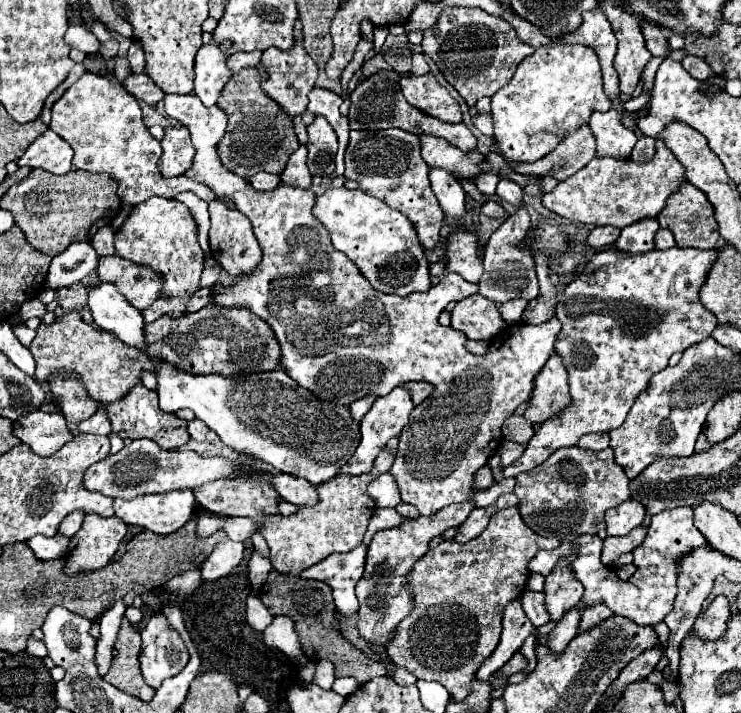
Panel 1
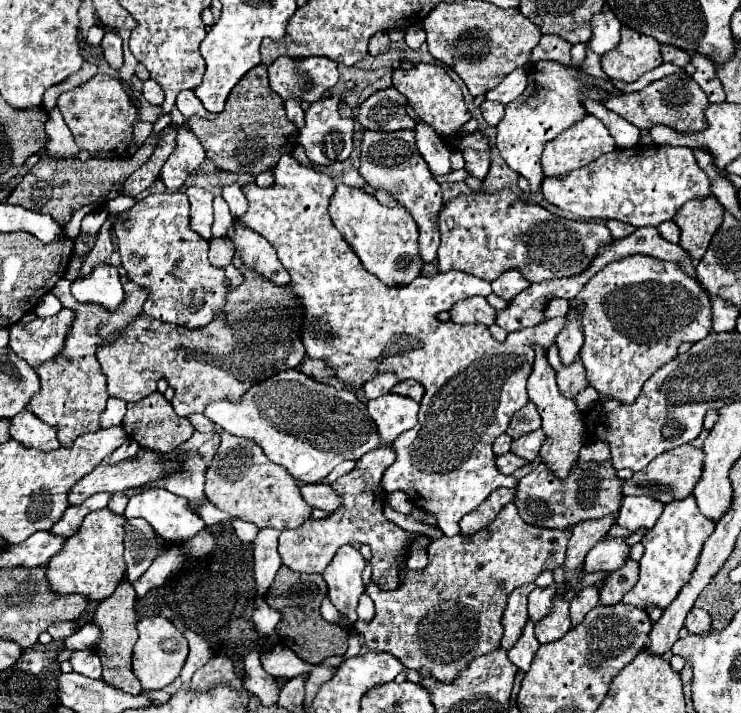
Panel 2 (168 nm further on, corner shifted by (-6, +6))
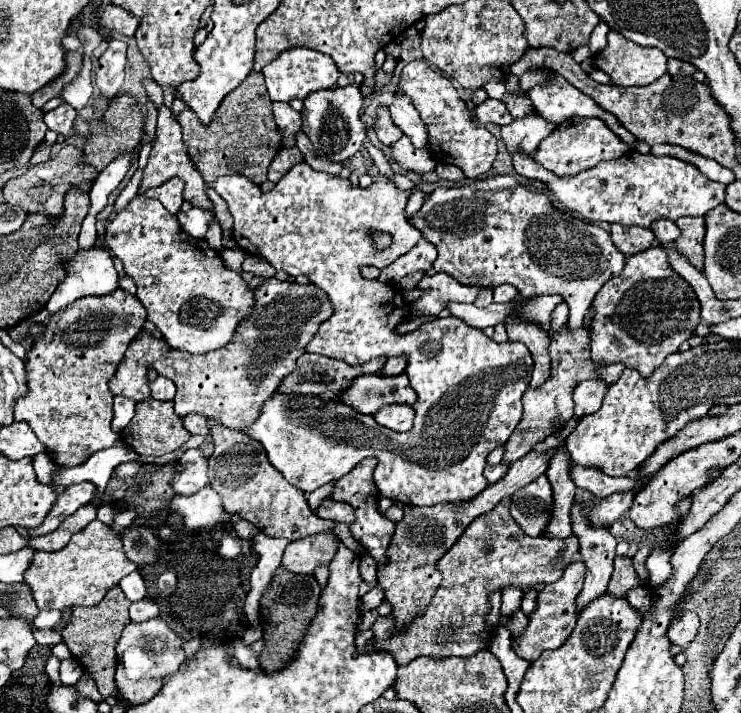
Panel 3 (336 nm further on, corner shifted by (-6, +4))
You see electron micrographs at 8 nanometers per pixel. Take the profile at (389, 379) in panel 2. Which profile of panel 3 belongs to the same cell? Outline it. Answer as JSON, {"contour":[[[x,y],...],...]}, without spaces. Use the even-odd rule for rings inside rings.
{"contour":[[[399,355],[399,357],[389,357],[387,365],[379,371],[381,375],[387,375],[387,377],[393,377],[393,375],[399,375],[403,373],[407,367],[407,355]]]}

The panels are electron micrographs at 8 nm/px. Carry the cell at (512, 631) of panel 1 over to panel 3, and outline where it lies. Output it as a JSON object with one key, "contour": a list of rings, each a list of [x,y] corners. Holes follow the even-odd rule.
{"contour":[[[505,587],[505,589],[501,589],[501,599],[503,599],[501,615],[503,615],[503,617],[509,617],[509,615],[513,615],[515,611],[519,611],[521,597],[523,597],[523,591],[517,589],[517,587]]]}

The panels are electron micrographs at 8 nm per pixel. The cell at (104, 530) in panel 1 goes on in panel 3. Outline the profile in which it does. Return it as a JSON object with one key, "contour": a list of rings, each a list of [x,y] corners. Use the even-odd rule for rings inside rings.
{"contour":[[[95,519],[83,531],[75,533],[63,549],[35,553],[25,571],[25,581],[33,587],[33,595],[41,597],[41,603],[37,603],[39,609],[65,609],[75,605],[93,607],[113,585],[135,569],[137,565],[123,553],[123,541],[115,533],[109,533],[107,525]]]}

